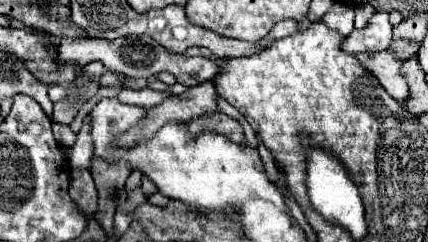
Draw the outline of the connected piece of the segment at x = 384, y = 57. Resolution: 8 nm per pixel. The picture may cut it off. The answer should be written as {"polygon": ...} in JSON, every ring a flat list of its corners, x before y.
{"polygon":[[379,51,379,53,361,53,357,55,357,61,377,77,381,87,399,103,403,103,409,97,409,87,405,83,405,77,399,73,401,61,393,59,389,51]]}

